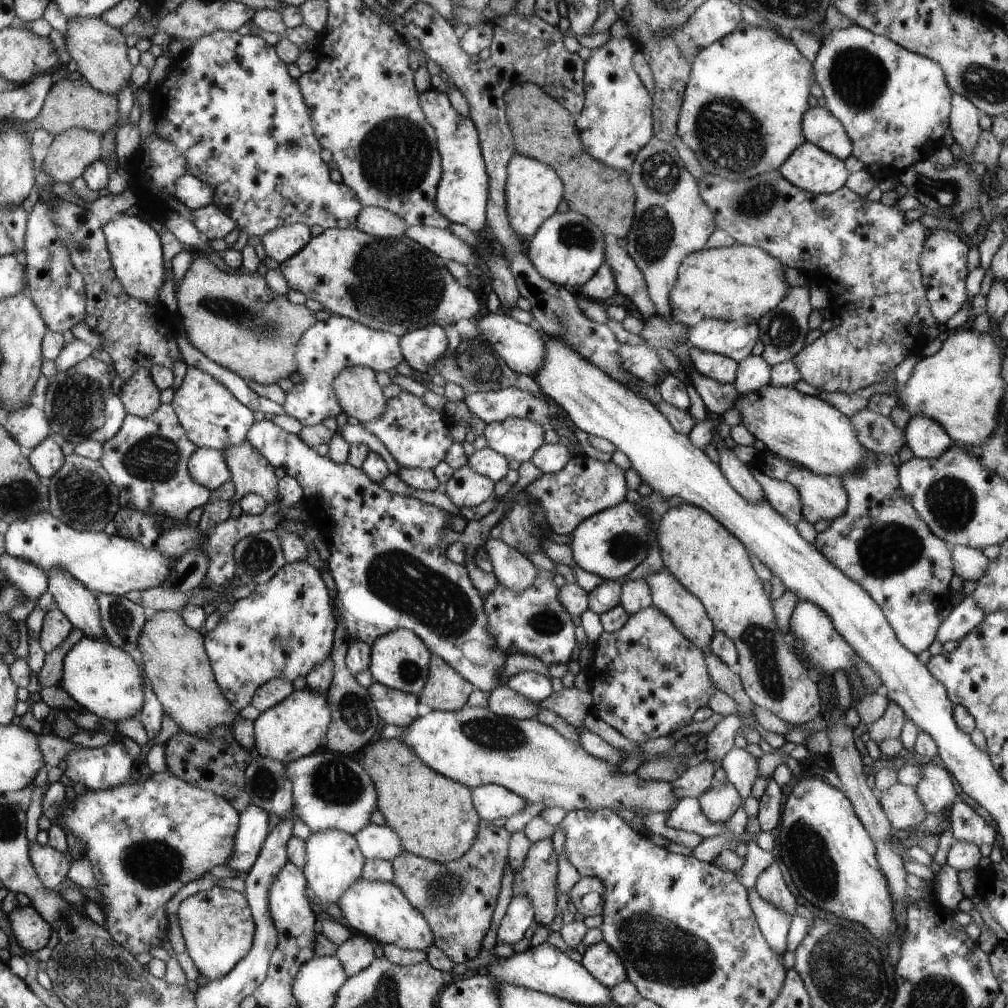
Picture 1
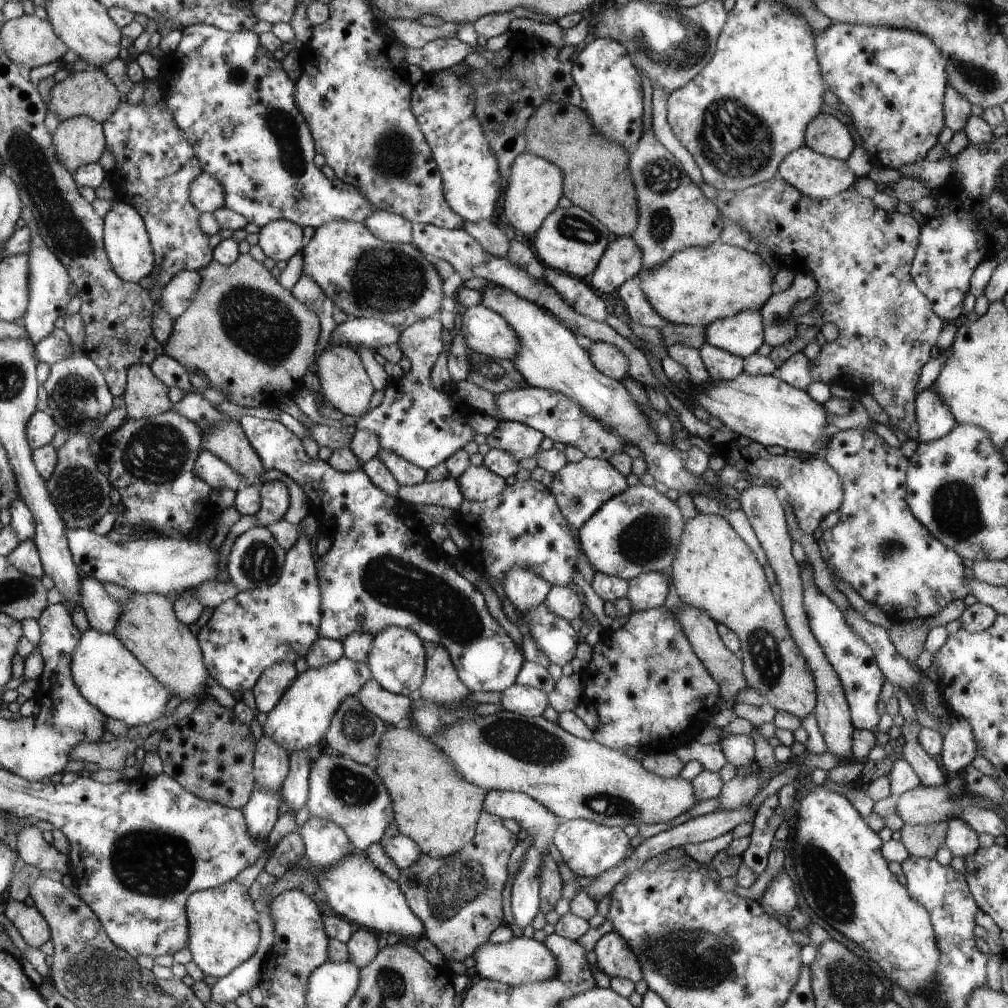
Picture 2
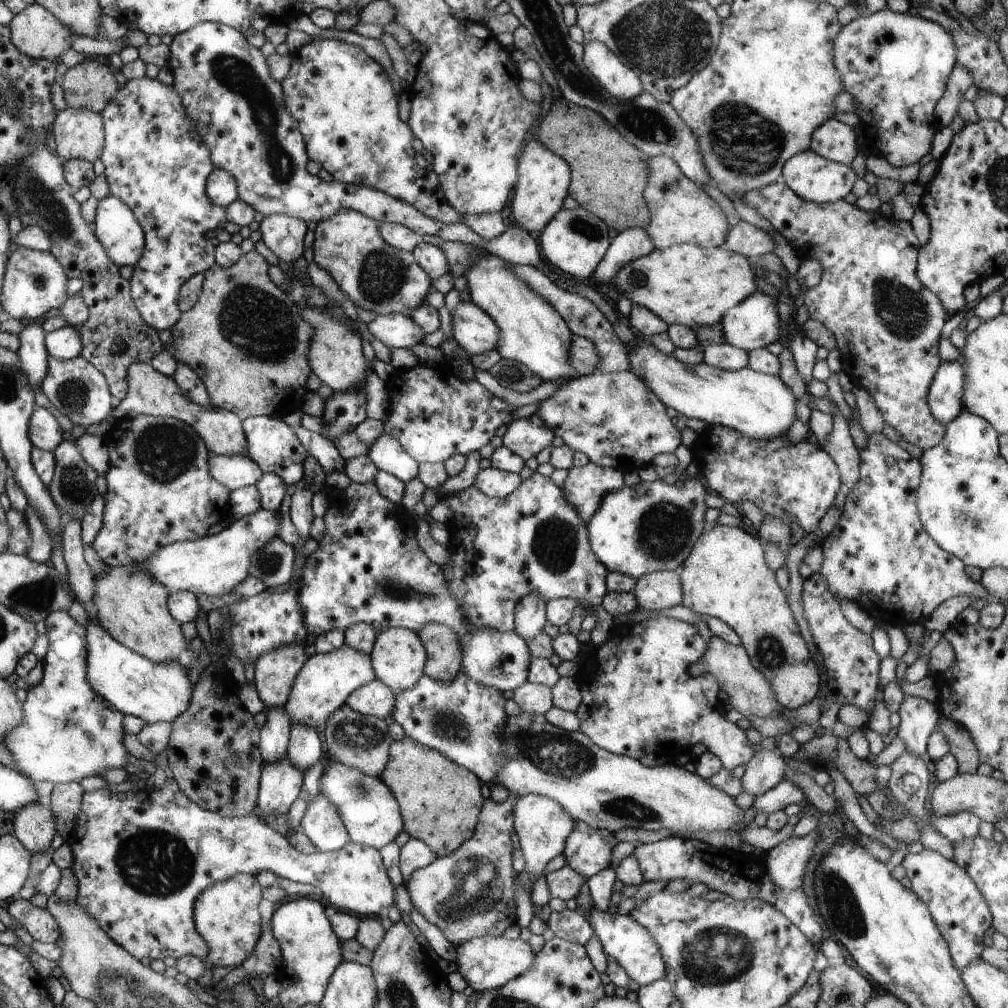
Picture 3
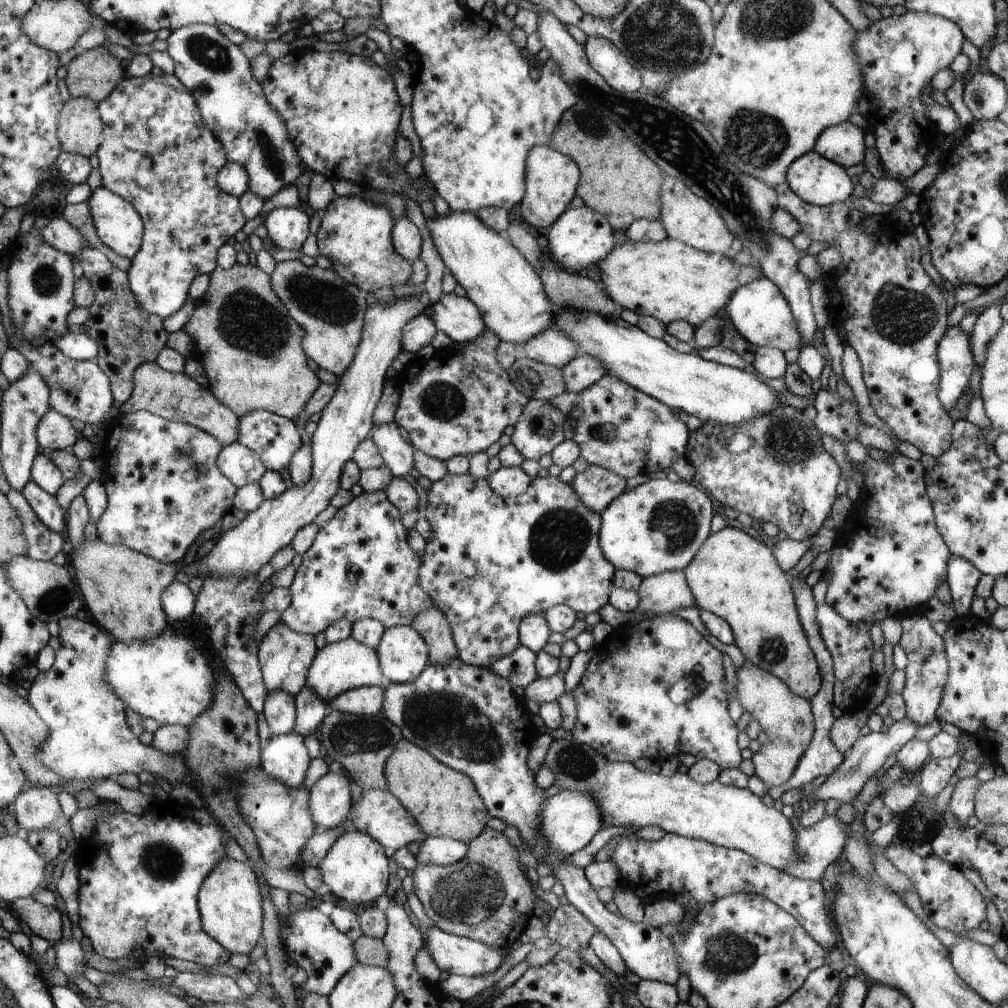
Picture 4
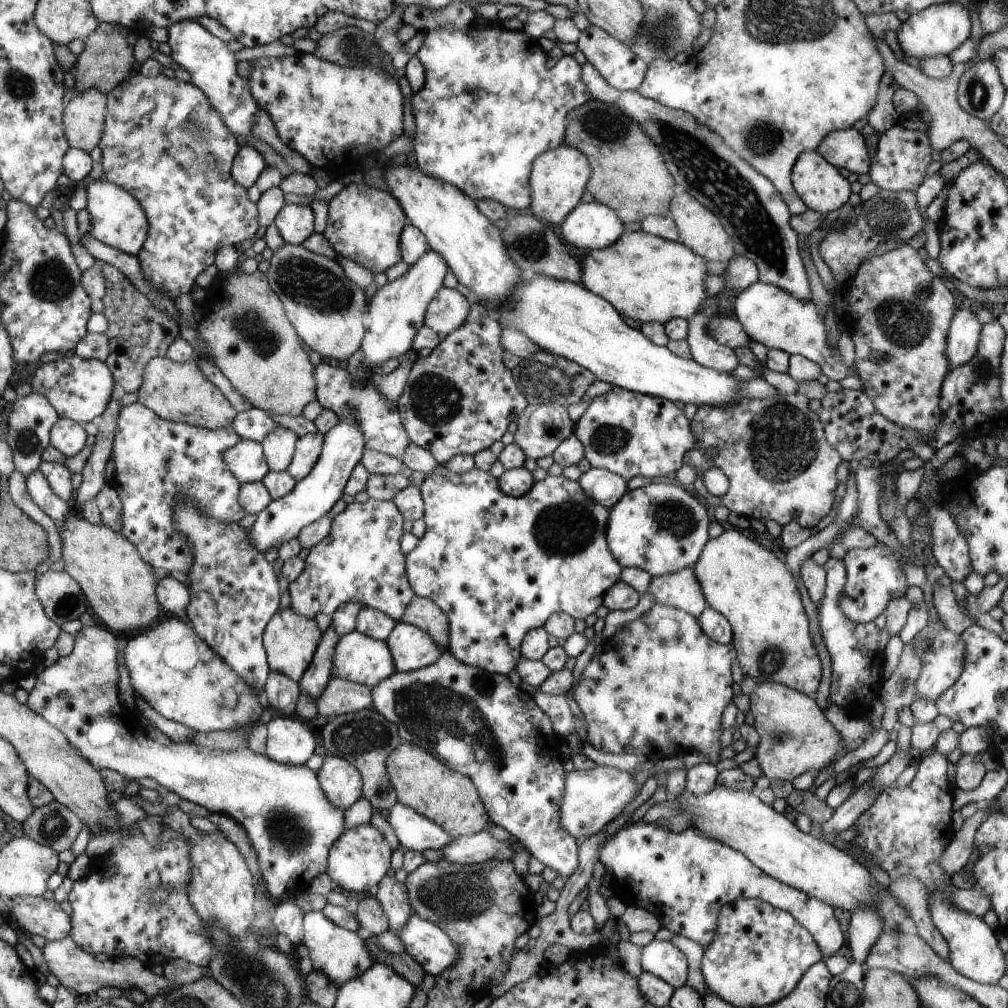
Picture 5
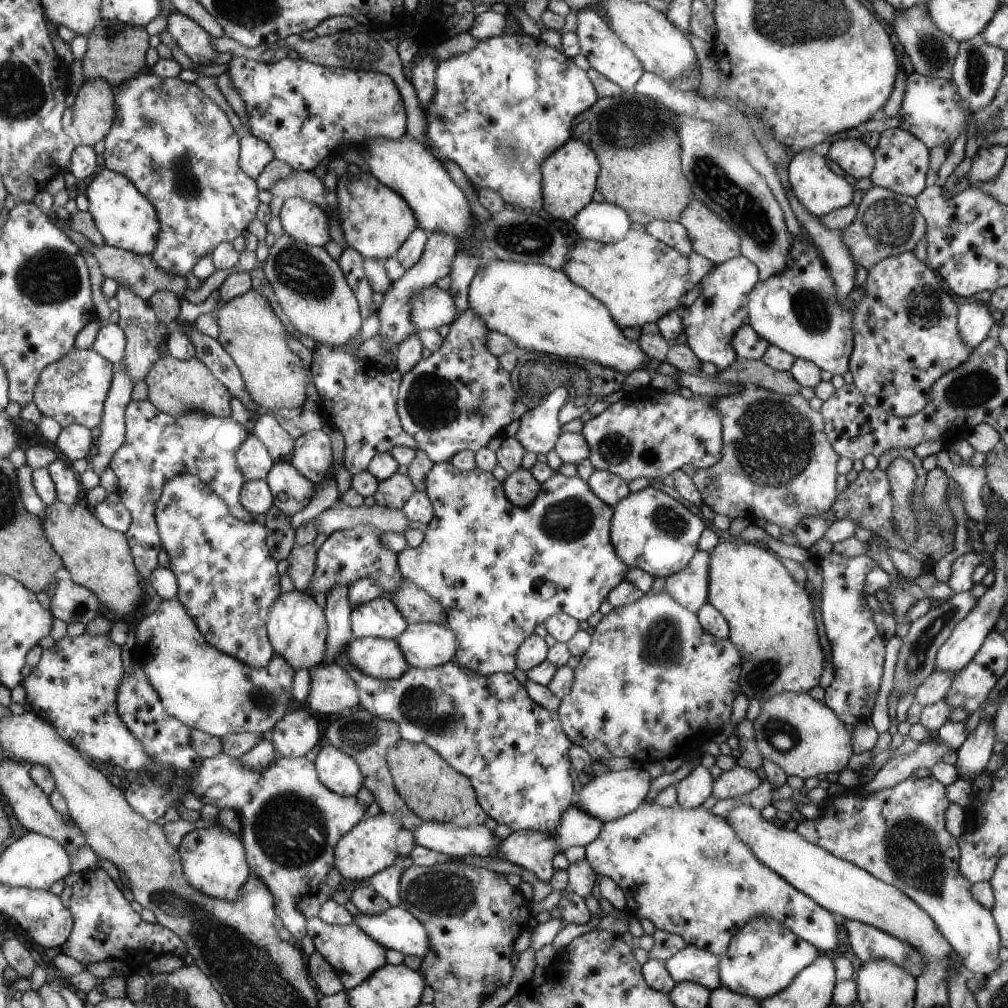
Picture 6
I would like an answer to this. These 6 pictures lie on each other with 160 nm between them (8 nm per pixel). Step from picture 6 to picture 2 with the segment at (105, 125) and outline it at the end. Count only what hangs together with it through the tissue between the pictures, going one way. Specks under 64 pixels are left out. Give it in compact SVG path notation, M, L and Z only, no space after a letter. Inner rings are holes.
M78 116L61 121L58 128L52 132L51 138L55 144L55 156L72 174L88 164L99 162L106 150L103 124L88 118L88 116Z

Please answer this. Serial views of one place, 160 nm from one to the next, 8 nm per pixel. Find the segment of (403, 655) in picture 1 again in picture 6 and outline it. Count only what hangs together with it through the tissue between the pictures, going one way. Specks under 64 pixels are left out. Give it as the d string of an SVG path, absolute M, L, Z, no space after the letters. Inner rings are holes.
M417 623L398 636L400 649L411 667L430 669L455 661L459 640L444 624Z

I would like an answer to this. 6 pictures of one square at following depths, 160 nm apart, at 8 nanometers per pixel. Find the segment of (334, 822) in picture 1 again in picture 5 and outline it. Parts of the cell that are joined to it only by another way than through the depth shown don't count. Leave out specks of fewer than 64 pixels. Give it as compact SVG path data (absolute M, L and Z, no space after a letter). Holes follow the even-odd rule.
M394 804L383 814L405 851L442 850L455 840L442 825L435 824L407 805Z

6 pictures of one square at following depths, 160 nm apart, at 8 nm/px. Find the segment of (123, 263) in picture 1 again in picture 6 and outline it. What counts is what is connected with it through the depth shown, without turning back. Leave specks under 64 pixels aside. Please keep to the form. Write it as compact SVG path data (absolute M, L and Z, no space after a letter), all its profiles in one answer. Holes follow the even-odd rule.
M105 168L97 173L86 190L88 212L104 238L104 245L120 248L136 255L152 255L159 241L160 224L152 202L142 196L126 176Z

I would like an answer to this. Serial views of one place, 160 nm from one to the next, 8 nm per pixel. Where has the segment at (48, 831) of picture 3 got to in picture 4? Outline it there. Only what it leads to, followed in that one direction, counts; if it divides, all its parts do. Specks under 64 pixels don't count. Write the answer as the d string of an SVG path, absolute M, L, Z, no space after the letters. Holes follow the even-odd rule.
M33 787L26 790L15 800L13 812L22 835L28 831L54 829L69 842L74 838L71 824L64 817L53 788Z

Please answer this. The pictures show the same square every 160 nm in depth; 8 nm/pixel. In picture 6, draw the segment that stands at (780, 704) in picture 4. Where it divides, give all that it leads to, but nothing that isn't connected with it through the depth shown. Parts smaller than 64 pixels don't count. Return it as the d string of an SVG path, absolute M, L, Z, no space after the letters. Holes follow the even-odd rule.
M780 692L766 700L761 705L758 718L752 722L754 726L754 740L763 758L777 764L787 775L798 776L804 780L818 777L819 774L840 773L845 770L854 754L852 746L852 731L845 725L835 712L832 712L823 702L809 696L808 693Z

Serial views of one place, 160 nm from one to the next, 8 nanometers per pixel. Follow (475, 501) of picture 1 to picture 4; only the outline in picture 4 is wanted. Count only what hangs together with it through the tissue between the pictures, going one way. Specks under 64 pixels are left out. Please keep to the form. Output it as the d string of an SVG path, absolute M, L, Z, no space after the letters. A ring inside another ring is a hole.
M500 467L489 473L486 480L492 490L505 499L522 495L531 486L530 476L526 475L521 467Z

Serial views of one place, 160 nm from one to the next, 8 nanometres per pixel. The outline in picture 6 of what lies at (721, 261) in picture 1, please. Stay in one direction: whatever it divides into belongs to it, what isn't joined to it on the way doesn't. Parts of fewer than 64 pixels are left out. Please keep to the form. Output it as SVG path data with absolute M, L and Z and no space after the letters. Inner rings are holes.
M631 230L623 240L610 244L580 239L570 248L570 260L566 262L562 271L576 285L587 289L592 296L607 305L623 329L642 328L646 324L653 324L663 319L668 312L680 312L685 307L688 283L691 282L691 261L678 249L667 246L658 238L652 237L650 233Z

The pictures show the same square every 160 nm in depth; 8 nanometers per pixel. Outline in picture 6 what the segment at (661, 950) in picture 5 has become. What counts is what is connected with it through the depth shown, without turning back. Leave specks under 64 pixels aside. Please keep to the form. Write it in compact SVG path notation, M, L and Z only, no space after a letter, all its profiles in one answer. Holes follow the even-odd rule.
M686 945L672 958L664 960L666 970L675 984L692 982L715 990L720 987L718 978L718 956L694 945Z

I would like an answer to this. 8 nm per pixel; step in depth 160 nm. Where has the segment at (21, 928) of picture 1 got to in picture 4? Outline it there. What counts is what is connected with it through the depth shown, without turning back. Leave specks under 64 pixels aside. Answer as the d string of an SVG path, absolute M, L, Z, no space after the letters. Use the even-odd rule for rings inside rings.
M36 897L15 900L12 904L16 919L26 922L34 935L58 943L62 938L62 914L54 905L42 906Z

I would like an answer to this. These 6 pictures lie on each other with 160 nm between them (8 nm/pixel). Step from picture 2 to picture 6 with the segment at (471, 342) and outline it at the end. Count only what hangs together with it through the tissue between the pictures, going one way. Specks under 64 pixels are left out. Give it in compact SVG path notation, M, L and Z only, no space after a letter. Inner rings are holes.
M437 285L416 292L414 300L413 320L419 330L438 330L459 316L459 306L452 292L441 290Z

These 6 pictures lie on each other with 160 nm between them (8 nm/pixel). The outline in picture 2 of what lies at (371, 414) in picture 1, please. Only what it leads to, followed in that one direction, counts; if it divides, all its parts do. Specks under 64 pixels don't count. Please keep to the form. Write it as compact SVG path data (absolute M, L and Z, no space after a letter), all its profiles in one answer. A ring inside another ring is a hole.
M330 343L316 358L316 376L322 386L320 395L323 402L332 404L345 415L360 416L370 404L370 398L374 394L374 388L370 384L370 378L366 376L360 356L357 350L344 345Z

